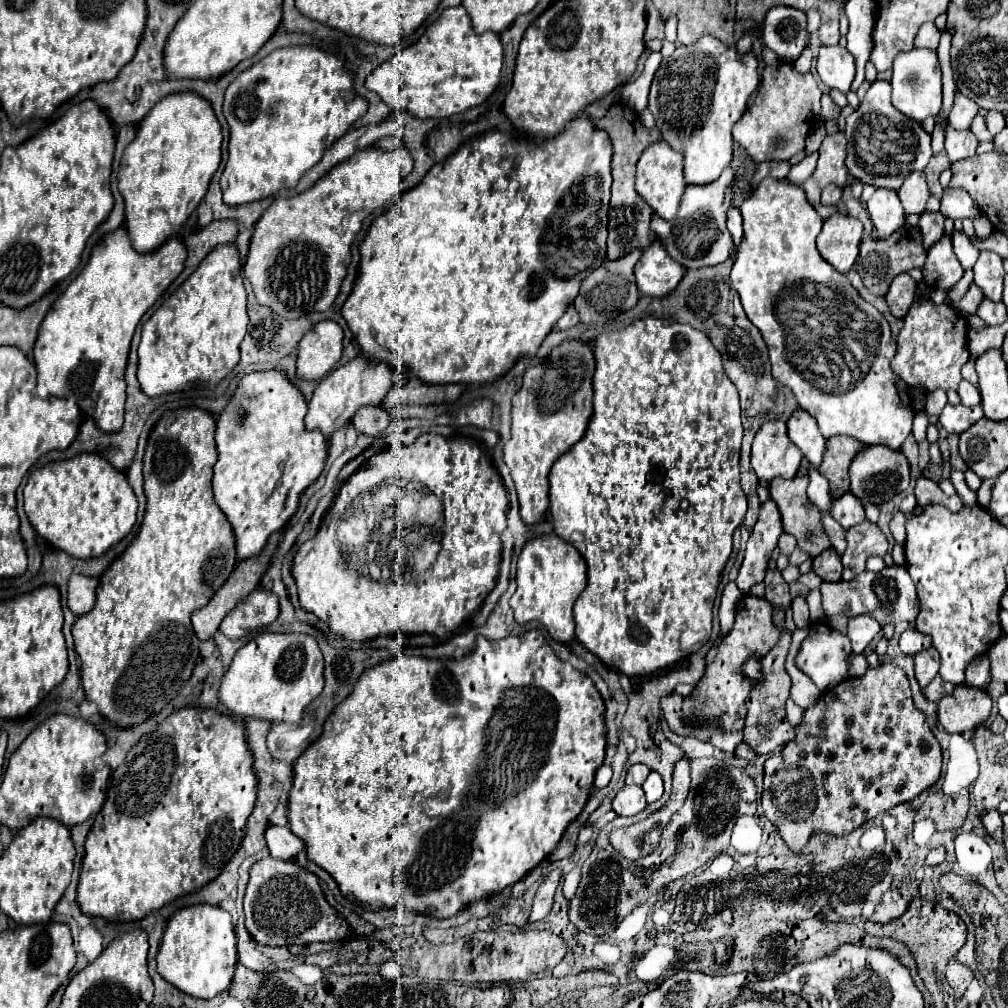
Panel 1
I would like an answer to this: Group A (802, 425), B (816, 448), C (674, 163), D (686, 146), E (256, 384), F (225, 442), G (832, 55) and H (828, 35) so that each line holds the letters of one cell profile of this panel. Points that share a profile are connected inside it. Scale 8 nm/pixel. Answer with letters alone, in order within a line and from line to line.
A B
C
D
E F
G
H

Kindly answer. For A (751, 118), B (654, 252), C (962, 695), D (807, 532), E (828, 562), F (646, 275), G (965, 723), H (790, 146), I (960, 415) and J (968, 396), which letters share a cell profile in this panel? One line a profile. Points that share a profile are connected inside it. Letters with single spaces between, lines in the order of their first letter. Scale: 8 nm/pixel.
A H
B F
C G
D
E
I
J

